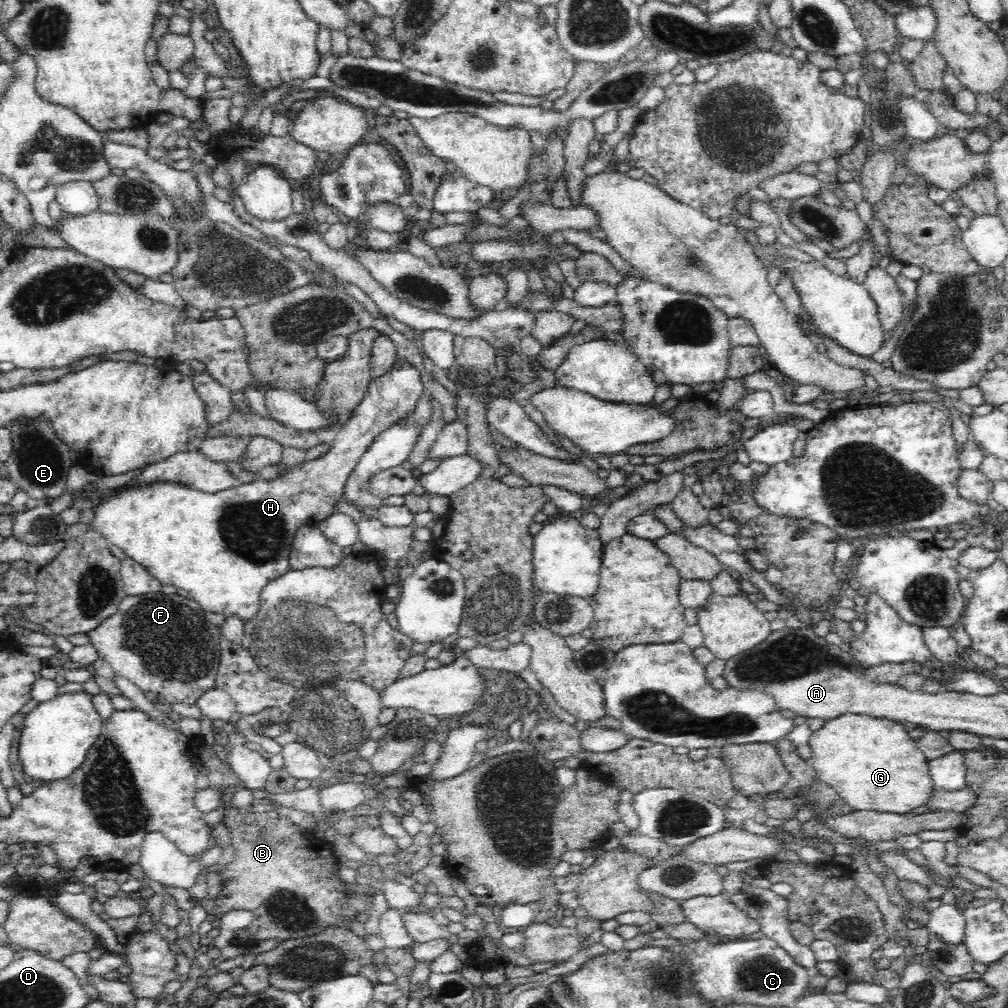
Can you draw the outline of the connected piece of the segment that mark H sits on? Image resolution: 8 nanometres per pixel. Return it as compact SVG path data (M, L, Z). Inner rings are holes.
M397 359L386 374L370 381L367 393L355 408L353 416L345 420L344 428L331 438L328 450L318 458L288 468L276 480L239 482L217 493L194 490L175 482L156 482L118 490L112 496L104 496L96 508L91 526L110 545L118 546L128 558L144 566L160 584L186 590L187 597L205 612L248 622L260 611L262 589L270 581L290 572L290 550L298 528L326 520L337 511L335 505L343 498L344 483L361 456L380 434L392 426L406 424L424 393L420 370L408 360Z

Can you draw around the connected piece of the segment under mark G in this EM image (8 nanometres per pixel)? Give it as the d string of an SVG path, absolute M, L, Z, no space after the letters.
M844 714L844 716L840 716L840 718L826 721L820 729L812 732L809 746L811 747L813 756L809 759L809 763L814 767L814 770L817 771L817 776L820 777L820 780L825 782L828 786L831 786L852 811L872 810L874 812L888 812L898 815L910 814L912 810L916 810L916 808L928 804L928 801L934 794L935 784L930 776L930 761L917 748L915 740L908 735L908 728L909 727L903 723L894 720L886 720L885 718L870 718L869 716L858 716L857 714Z

